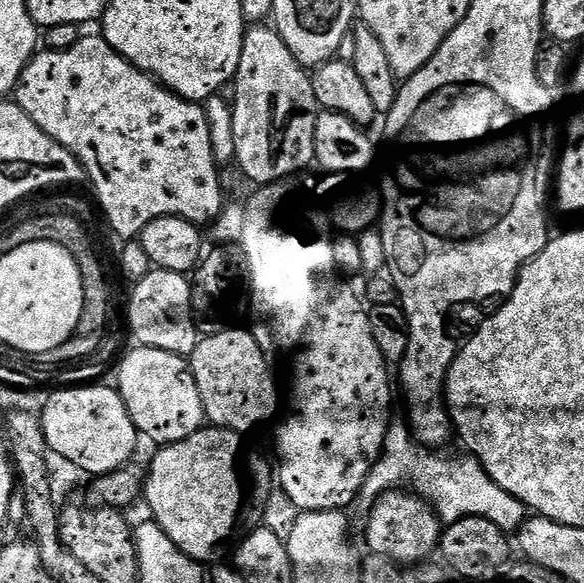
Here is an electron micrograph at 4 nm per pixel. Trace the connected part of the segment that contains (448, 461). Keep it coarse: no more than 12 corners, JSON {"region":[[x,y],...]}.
{"region":[[392,423],[357,497],[406,486],[450,526],[480,516],[508,534],[529,509],[470,454],[442,456]]}

